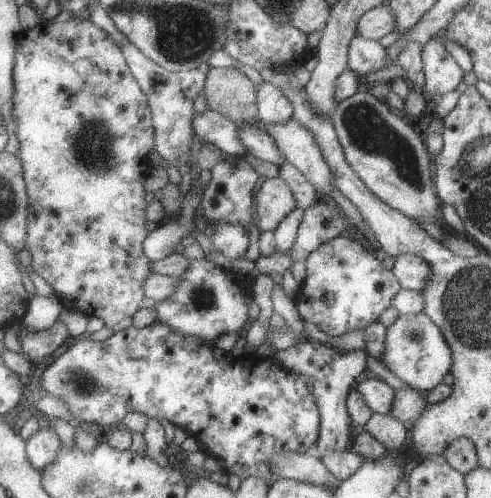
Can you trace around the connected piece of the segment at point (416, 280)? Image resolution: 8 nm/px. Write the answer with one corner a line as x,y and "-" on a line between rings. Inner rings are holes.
404,253
398,257
394,270
403,289
424,292
433,279
434,268
421,255

